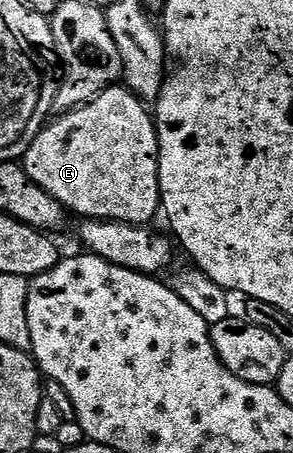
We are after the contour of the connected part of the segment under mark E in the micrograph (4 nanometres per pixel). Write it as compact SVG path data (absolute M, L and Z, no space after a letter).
M121 84L44 126L21 164L29 178L65 210L87 220L145 226L163 202L154 117L146 103Z

